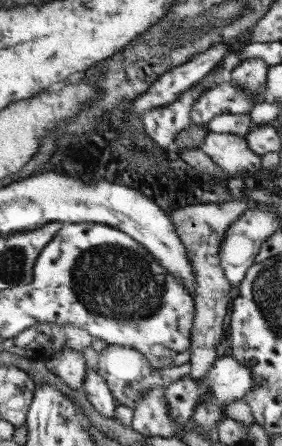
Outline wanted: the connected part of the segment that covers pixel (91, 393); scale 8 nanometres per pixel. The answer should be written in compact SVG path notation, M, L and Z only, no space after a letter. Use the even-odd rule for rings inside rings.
M88 367L87 377L81 390L87 395L89 403L101 414L114 418L118 403L113 396L107 379L101 375L97 368Z

